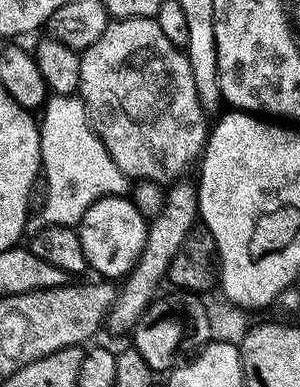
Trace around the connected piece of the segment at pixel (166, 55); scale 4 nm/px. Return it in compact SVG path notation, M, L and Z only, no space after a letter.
M117 18L109 21L106 32L102 32L102 36L98 36L98 40L94 40L94 44L90 44L90 48L80 54L78 96L84 101L92 131L100 137L102 144L106 144L106 152L110 152L114 164L118 164L118 168L122 168L122 172L130 180L144 179L161 184L175 183L185 177L184 170L190 169L191 166L193 169L194 163L204 153L204 146L208 143L210 133L210 122L204 119L206 111L198 98L198 88L194 86L194 72L190 72L190 60L181 47L170 44L170 40L166 40L166 36L162 32L162 28L158 28L155 18Z

